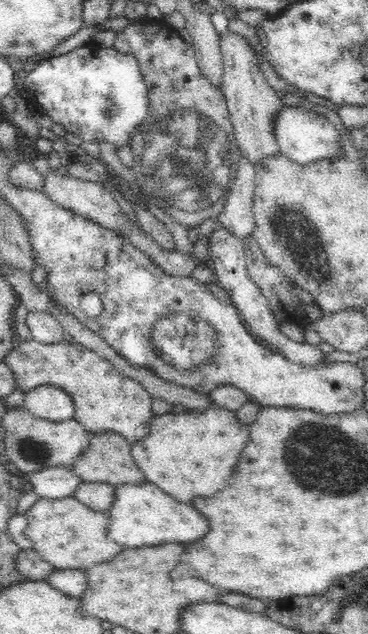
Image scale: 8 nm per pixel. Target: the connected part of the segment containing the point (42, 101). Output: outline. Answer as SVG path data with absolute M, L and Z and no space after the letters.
M82 46L66 54L52 57L50 61L42 61L29 66L23 75L23 85L29 91L41 108L45 109L53 123L60 123L66 132L78 136L86 143L109 143L116 146L131 145L131 137L135 129L144 122L150 107L149 86L139 70L135 57L127 53L119 53L114 47Z

